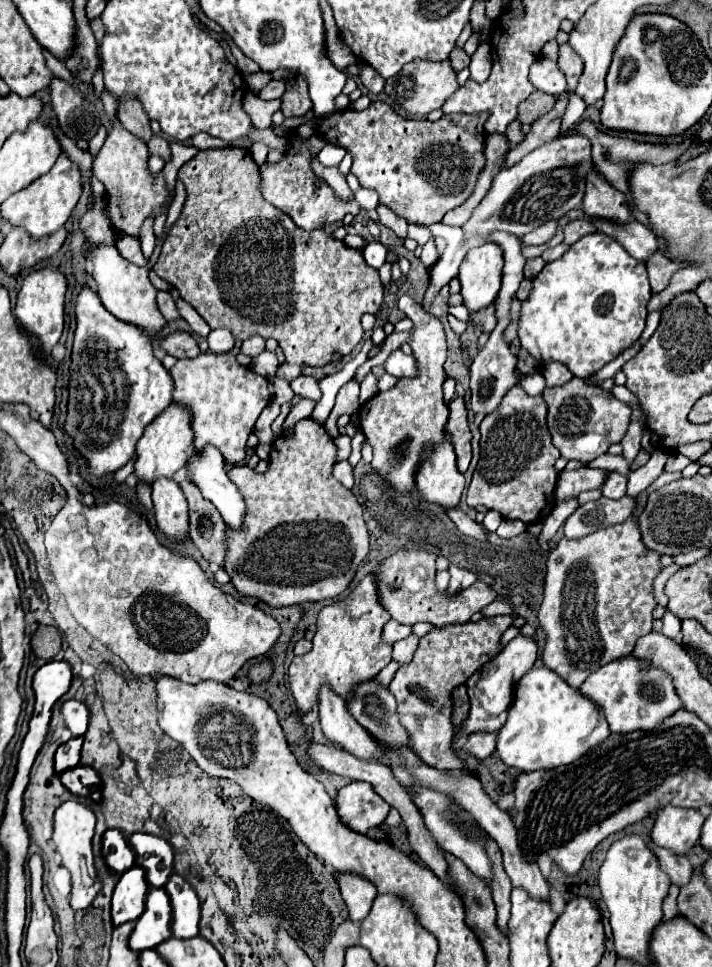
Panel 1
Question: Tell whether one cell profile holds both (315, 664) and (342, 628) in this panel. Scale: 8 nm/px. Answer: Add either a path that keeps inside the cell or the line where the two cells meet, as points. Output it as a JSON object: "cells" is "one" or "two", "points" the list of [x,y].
{"cells":"one","points":[[333,650]]}

